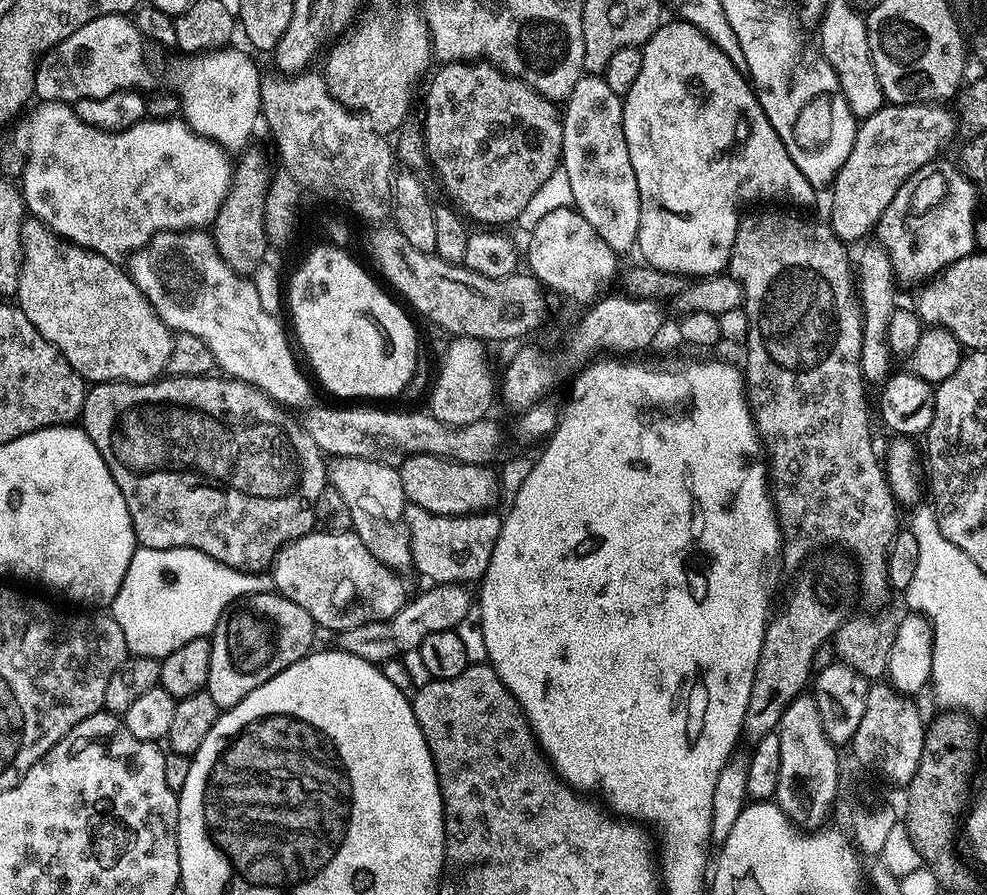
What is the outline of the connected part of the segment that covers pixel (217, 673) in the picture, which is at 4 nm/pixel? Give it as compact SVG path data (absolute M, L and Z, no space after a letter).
M275 590L235 600L222 618L218 618L210 637L212 649L206 691L221 710L232 708L242 702L250 690L258 690L258 686L313 651L316 635L318 629L310 614L306 614L298 602L290 602L290 598Z

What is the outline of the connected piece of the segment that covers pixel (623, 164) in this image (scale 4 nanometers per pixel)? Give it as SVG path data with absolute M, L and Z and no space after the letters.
M585 74L581 76L578 86L568 95L562 108L564 133L562 134L562 167L566 170L566 178L570 182L570 194L577 212L598 230L598 238L606 242L618 254L635 245L638 238L638 214L640 199L638 198L638 182L634 178L634 166L630 166L630 150L626 146L624 133L624 101L610 86L606 86L603 75Z

